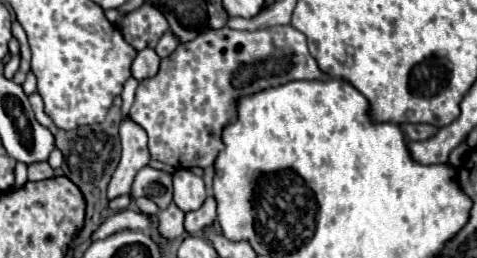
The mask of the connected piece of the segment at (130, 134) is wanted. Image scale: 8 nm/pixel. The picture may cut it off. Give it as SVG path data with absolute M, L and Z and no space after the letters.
M125 117L119 125L119 137L121 137L121 161L117 171L113 173L113 179L107 189L107 197L113 199L117 195L125 195L131 191L131 183L141 167L147 167L151 161L151 153L147 149L147 133L131 121L131 117Z

